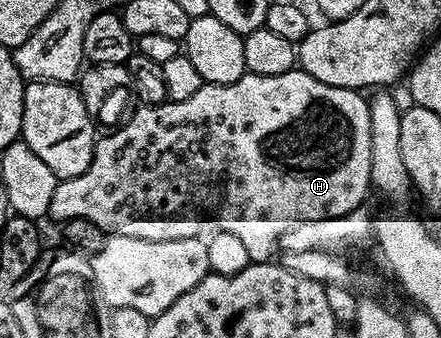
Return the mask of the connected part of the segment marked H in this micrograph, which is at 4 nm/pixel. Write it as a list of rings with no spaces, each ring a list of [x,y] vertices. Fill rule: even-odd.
[[[301,67],[289,69],[284,75],[256,75],[255,73],[245,72],[240,79],[236,79],[227,85],[212,85],[203,83],[200,91],[196,91],[196,95],[192,95],[192,99],[184,99],[183,101],[165,100],[160,105],[142,105],[130,117],[130,122],[123,129],[118,129],[115,133],[110,133],[107,137],[99,136],[94,143],[94,154],[92,155],[92,163],[88,167],[88,171],[84,171],[84,175],[76,175],[67,181],[59,180],[56,191],[52,191],[52,203],[50,204],[49,216],[55,217],[58,221],[87,221],[90,225],[95,225],[98,229],[103,229],[103,234],[112,237],[127,237],[128,239],[148,239],[149,241],[175,241],[176,239],[192,239],[193,237],[202,237],[205,234],[205,229],[217,230],[220,233],[228,235],[236,235],[236,239],[240,239],[240,243],[244,243],[244,251],[248,251],[251,262],[266,263],[271,260],[273,253],[279,252],[278,240],[284,235],[284,231],[288,231],[290,227],[296,224],[297,221],[308,221],[316,219],[324,219],[325,217],[339,217],[340,215],[348,215],[353,209],[359,208],[363,204],[362,200],[366,197],[366,192],[371,192],[370,172],[372,171],[372,123],[369,119],[370,106],[367,98],[363,96],[357,89],[345,89],[344,87],[332,87],[328,83],[320,83],[320,79],[312,79],[312,75],[308,75]]]

